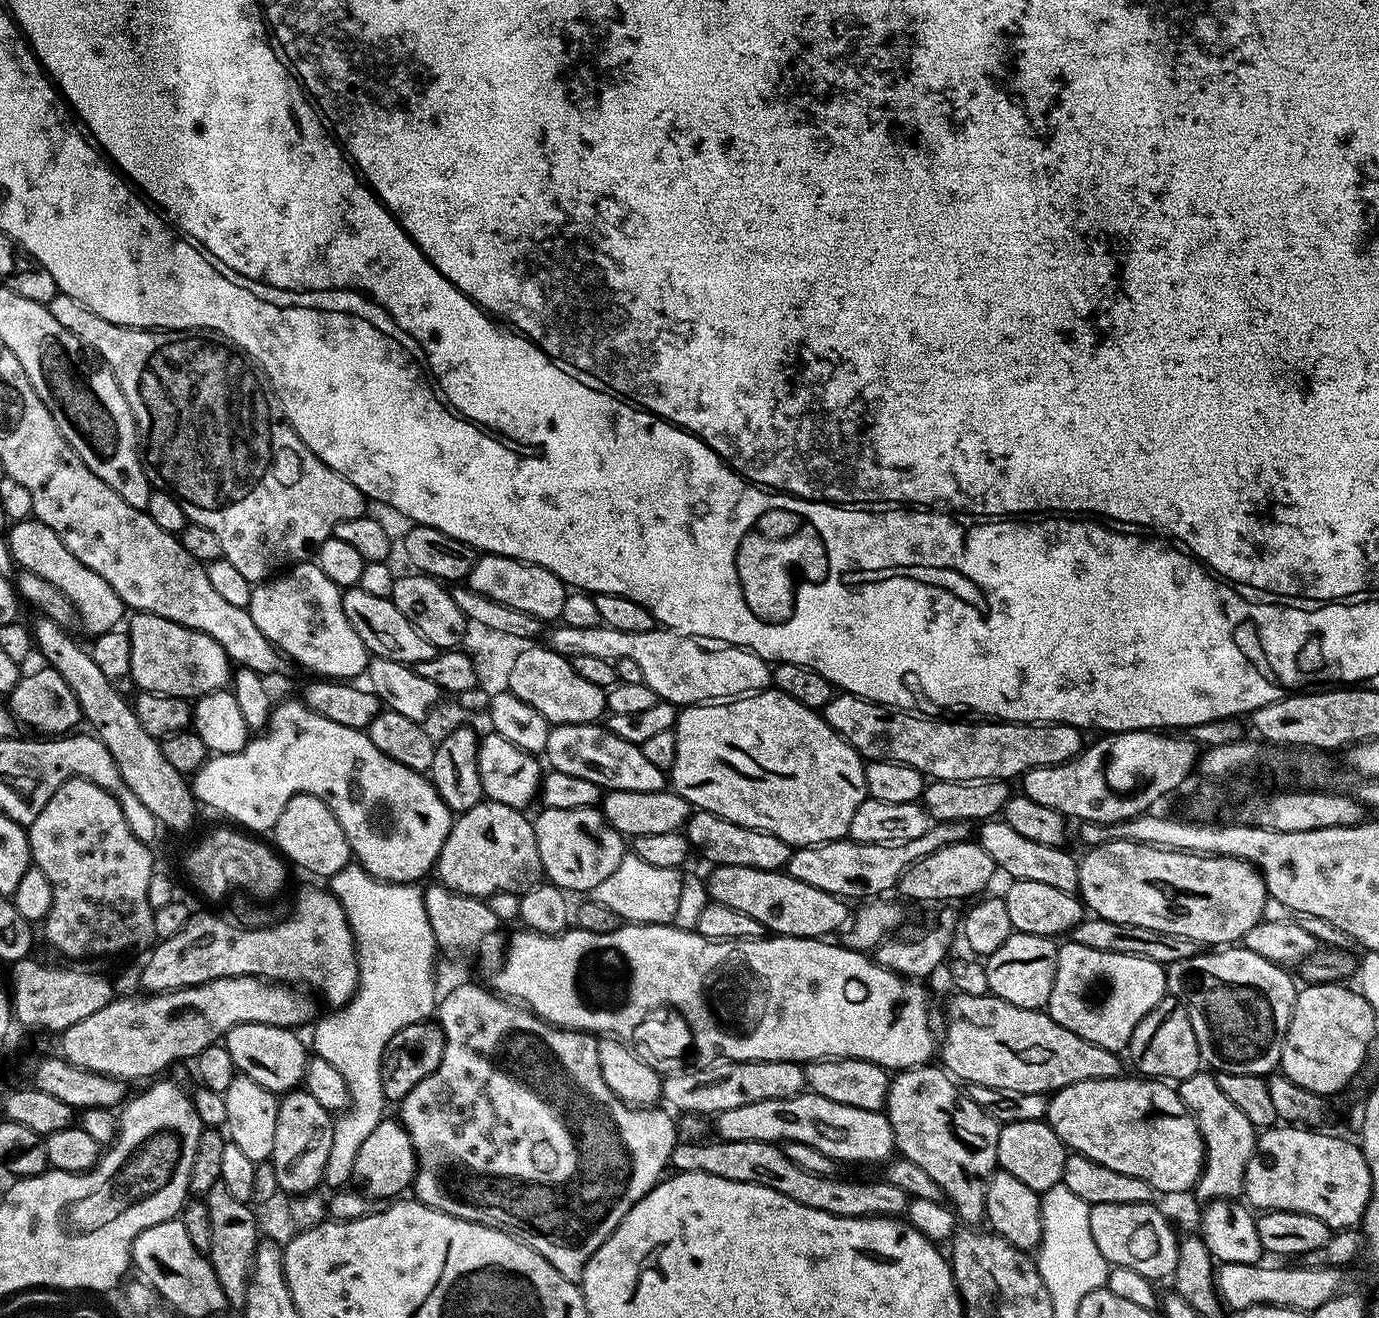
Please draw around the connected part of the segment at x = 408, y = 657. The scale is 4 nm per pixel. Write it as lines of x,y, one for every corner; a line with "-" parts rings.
358,586
345,588
342,592
342,610
350,626
354,626
358,638
362,638
372,656
390,658
394,662
402,662
409,666
426,662
426,658
436,656
437,648
426,642
423,634
410,623
406,614
402,614
402,610
398,610
398,606
394,606
390,598
378,598
374,594
366,594
366,590

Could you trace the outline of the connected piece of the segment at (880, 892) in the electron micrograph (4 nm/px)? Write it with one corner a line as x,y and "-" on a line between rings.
936,822
926,830
926,834
922,834
922,838
901,840
895,844
863,844
845,838
815,846
800,846
788,859
786,871
798,882
806,882
806,886
826,890
832,896
847,898
849,901
880,898
888,894
884,892
891,893
895,889
901,872
906,870
906,866
918,862
918,858
926,858
926,854
934,854
934,850
947,844
969,839
968,828
969,825
964,822

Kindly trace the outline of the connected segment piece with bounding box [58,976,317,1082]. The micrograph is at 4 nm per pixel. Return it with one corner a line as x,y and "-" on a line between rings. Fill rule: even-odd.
227,976
198,986
179,988
173,992
139,995
117,995
109,1004
102,1006
102,1010
90,1014
90,1018
82,1018
82,1022
74,1022
74,1026
59,1033
59,1055
74,1066
94,1074
125,1082
144,1079
147,1081
149,1078
159,1077
163,1068
168,1068
179,1060
191,1061
199,1052
206,1050
206,1046
223,1041
224,1035
234,1026
265,1024
296,1030
299,1029
299,1024
306,1023
308,1019
311,1021
317,1015
316,1004
308,997
311,995
307,991
296,986
262,980
258,976

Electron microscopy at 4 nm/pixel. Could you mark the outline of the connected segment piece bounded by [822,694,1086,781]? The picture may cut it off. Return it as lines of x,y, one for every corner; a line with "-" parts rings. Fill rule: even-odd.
847,694
833,695
824,709
822,715
826,723
839,734
842,739
851,748
858,753
858,755
865,761
869,760
893,760
899,764
906,766
914,766
920,772
923,772
925,777
932,780
1006,780
1011,781
1012,776
1016,778
1023,777
1025,772
1029,772
1032,768
1041,768
1042,766
1054,766
1055,764
1065,764
1067,760
1074,759
1075,756
1080,755
1082,749
1085,747
1086,740
1083,740
1081,729
1070,726
1069,724
1009,724
1007,722
976,722
980,724
964,724
968,722
956,722
960,724
951,724
950,721
944,720
948,718
921,718
919,715
913,714
907,710
893,710
882,704
873,704
870,700
861,700
859,696
850,696

